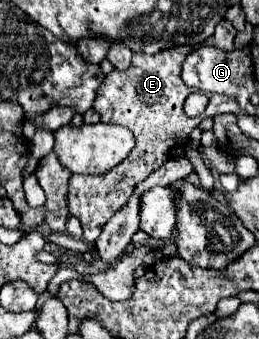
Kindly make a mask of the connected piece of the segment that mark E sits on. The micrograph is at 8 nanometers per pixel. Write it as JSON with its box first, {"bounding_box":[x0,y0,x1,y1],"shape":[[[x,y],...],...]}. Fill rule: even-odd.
{"bounding_box":[69,47,201,243],"shape":[[[173,47],[157,55],[135,53],[127,71],[111,71],[97,89],[93,109],[99,113],[101,123],[117,123],[131,129],[137,145],[125,161],[103,175],[71,175],[69,211],[81,221],[85,241],[93,243],[101,235],[103,225],[127,203],[133,189],[169,159],[173,147],[183,147],[189,141],[189,133],[201,121],[201,117],[187,117],[181,109],[187,97],[187,85],[181,81],[181,65],[189,53],[191,47]]]}

